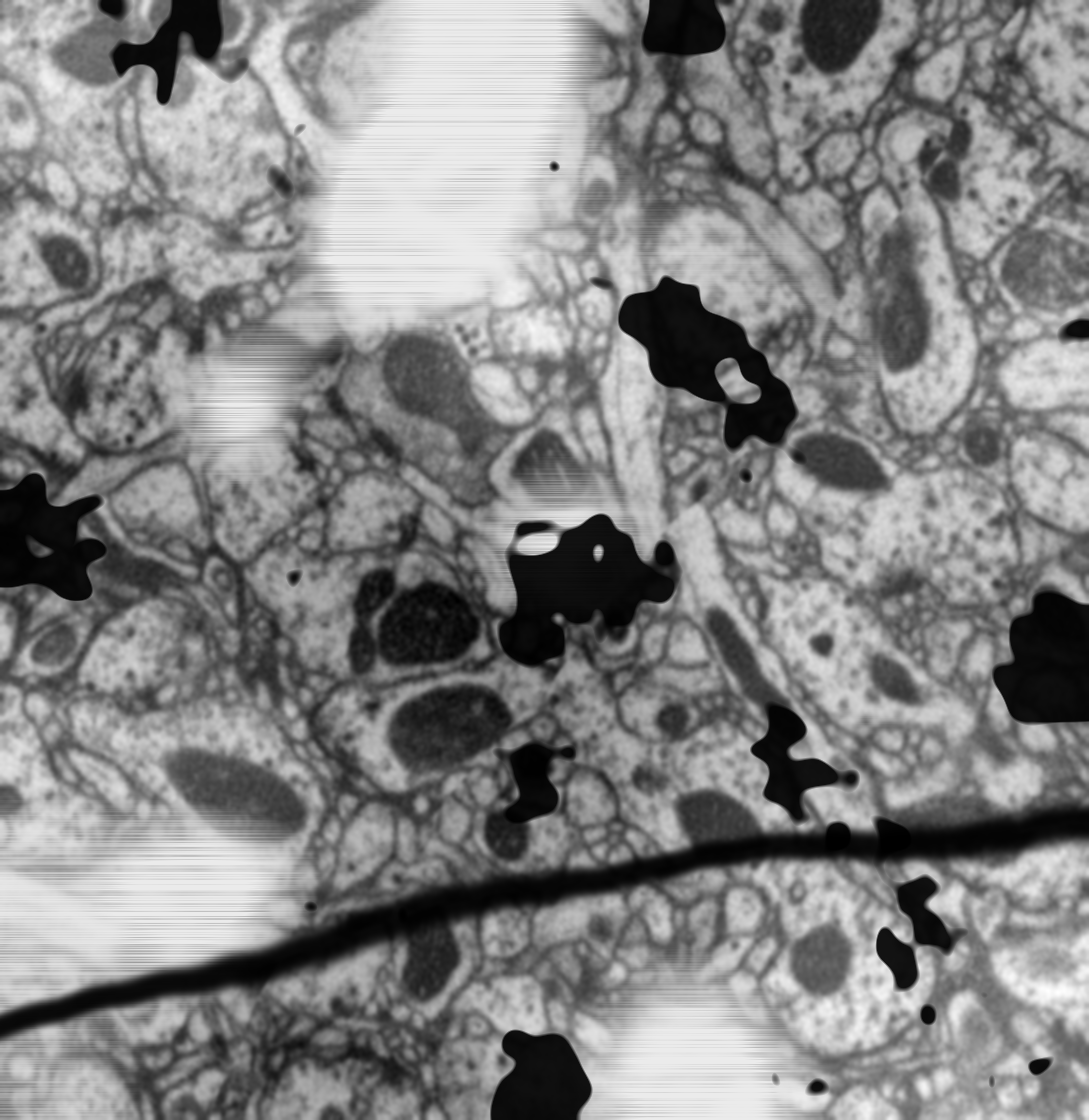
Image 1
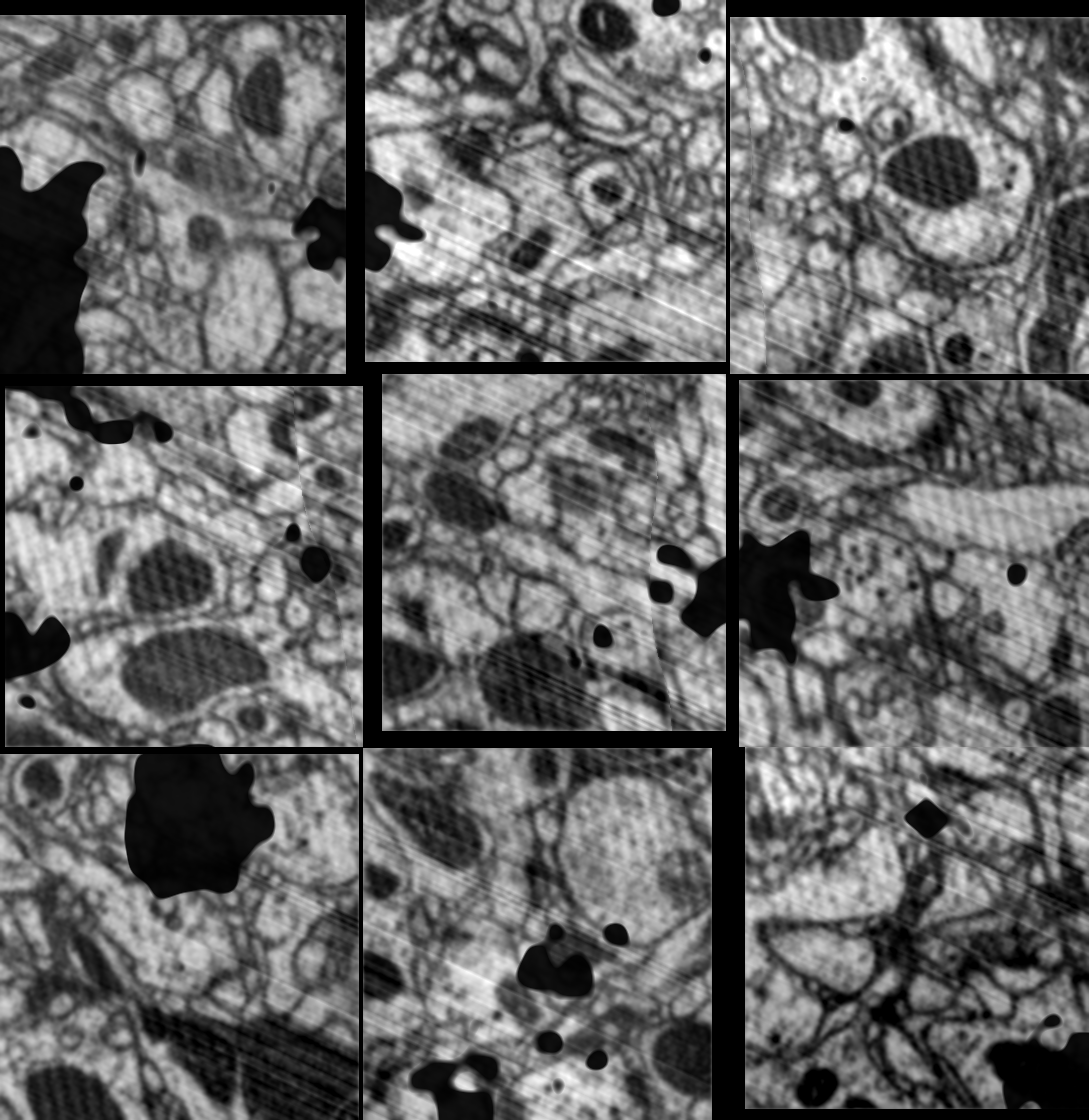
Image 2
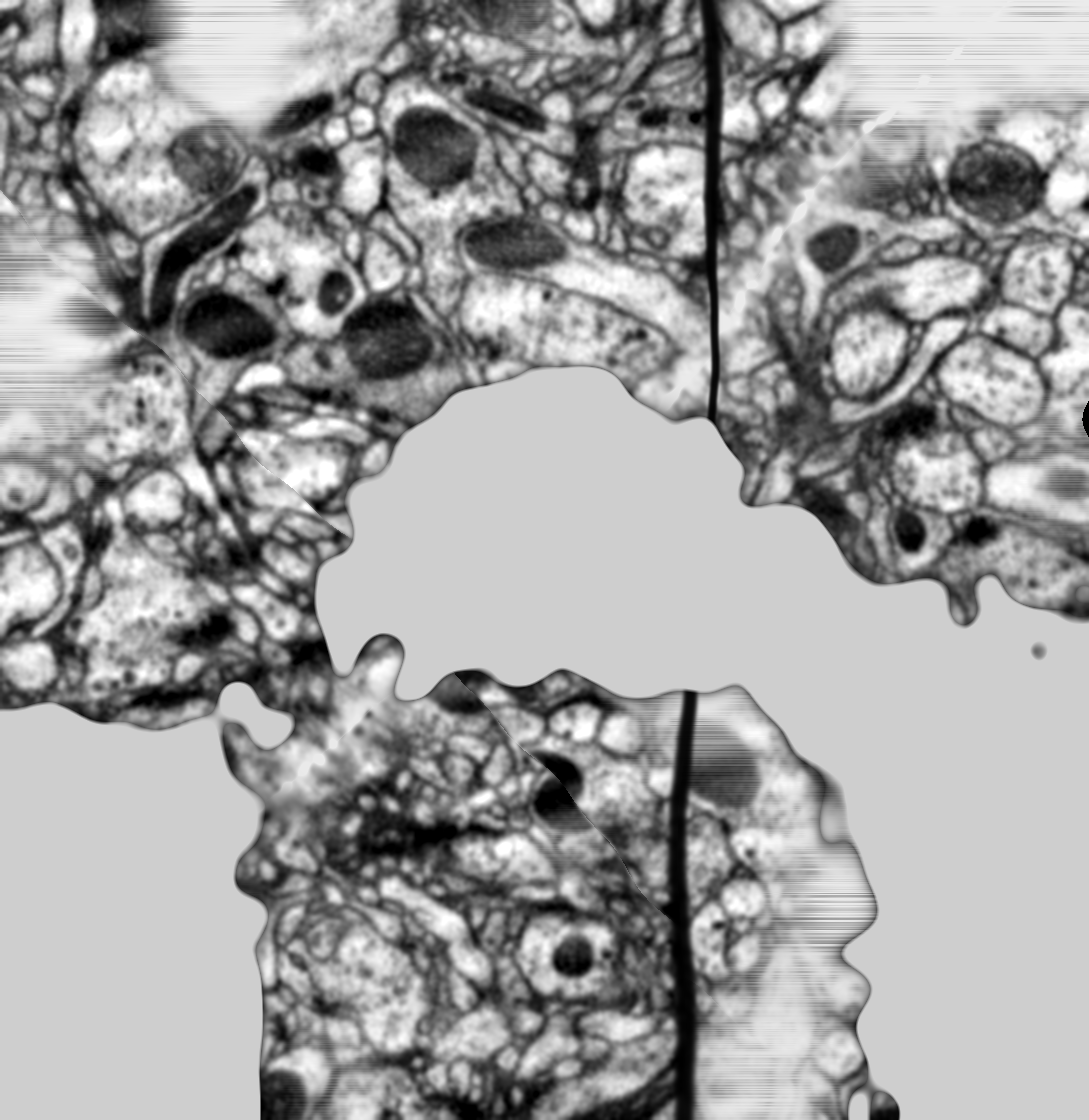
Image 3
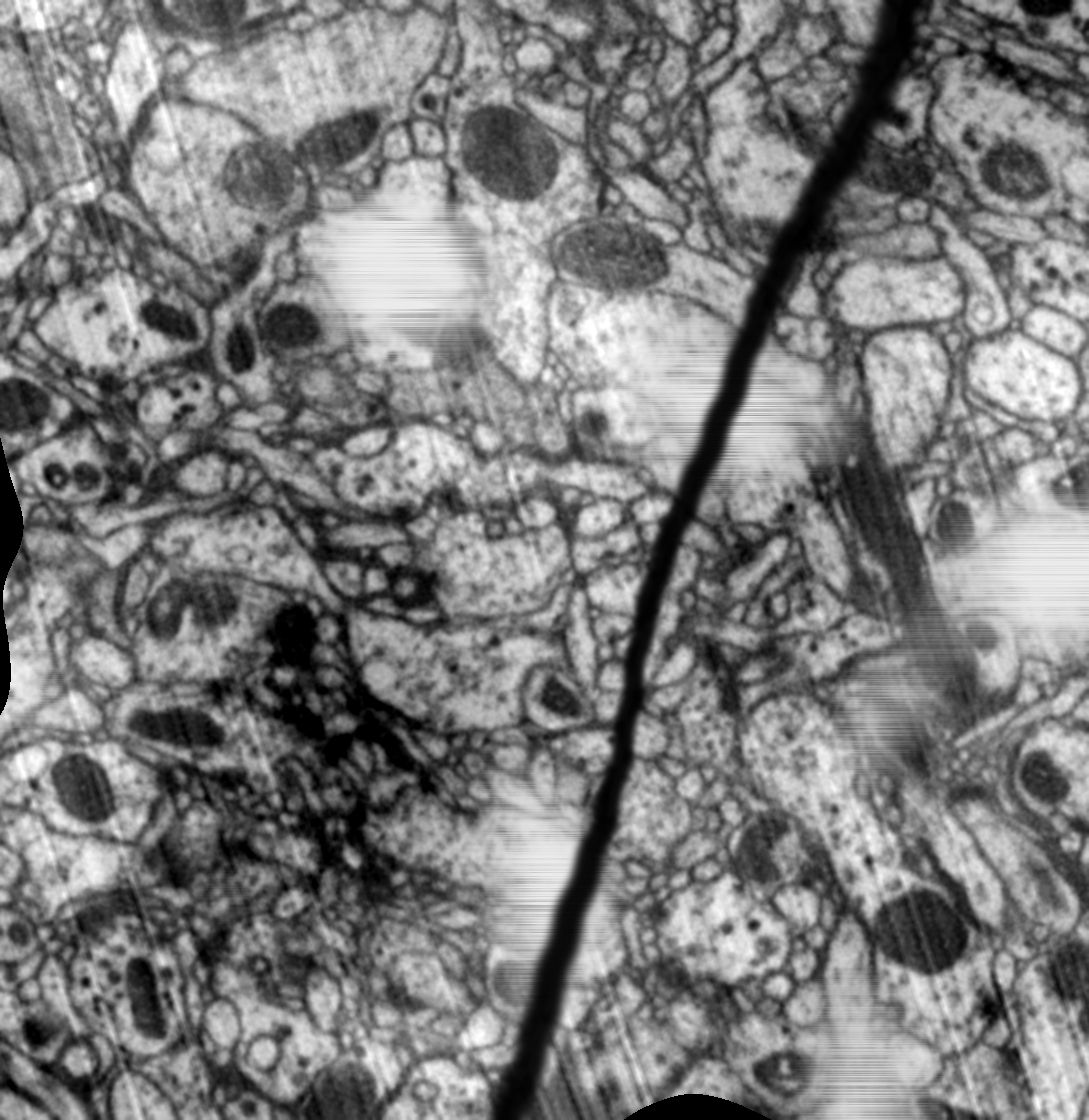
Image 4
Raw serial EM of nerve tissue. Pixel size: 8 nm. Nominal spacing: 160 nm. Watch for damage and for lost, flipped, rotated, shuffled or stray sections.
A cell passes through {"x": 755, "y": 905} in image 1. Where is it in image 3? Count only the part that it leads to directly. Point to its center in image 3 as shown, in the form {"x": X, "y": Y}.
{"x": 741, "y": 897}

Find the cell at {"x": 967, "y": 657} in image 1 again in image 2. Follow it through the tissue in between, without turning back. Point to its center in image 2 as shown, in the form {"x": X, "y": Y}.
{"x": 310, "y": 959}

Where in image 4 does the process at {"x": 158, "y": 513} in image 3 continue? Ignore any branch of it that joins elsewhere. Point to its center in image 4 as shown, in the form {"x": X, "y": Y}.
{"x": 204, "y": 475}

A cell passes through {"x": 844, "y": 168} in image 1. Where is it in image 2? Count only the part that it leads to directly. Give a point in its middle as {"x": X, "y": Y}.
{"x": 172, "y": 42}

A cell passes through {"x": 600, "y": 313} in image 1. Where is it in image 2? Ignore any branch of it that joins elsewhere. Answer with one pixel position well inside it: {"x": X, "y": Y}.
{"x": 702, "y": 552}

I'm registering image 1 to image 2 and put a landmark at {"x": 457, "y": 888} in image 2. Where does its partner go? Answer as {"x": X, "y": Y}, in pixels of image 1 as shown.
{"x": 26, "y": 164}

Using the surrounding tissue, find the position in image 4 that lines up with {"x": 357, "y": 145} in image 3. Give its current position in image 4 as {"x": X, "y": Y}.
{"x": 427, "y": 154}

